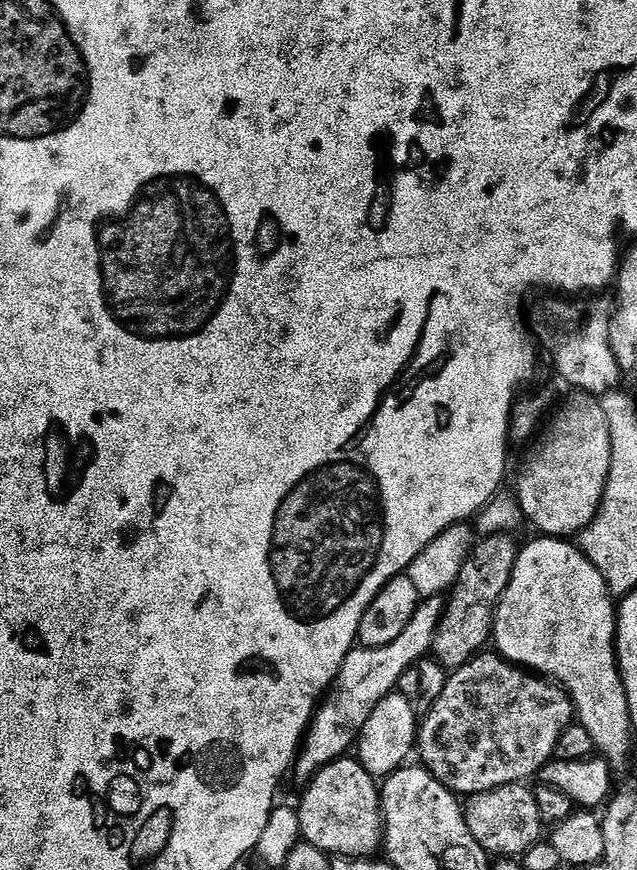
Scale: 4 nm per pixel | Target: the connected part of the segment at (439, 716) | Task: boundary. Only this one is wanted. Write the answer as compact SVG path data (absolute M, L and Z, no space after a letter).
M477 658L449 675L438 702L427 709L418 728L419 763L450 791L467 798L507 784L528 782L556 755L558 738L574 722L572 699L555 683L537 678L503 659Z

